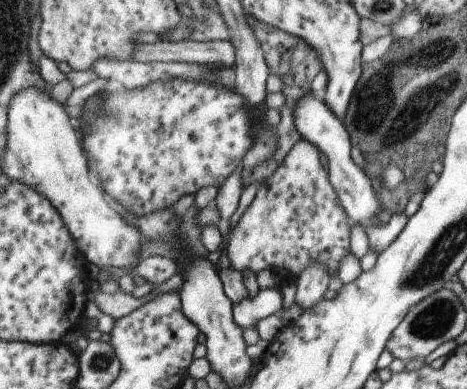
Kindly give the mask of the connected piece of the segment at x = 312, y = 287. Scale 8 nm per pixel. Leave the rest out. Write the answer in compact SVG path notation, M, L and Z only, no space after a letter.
M314 260L299 275L295 301L303 307L303 310L308 310L323 300L324 292L330 288L330 281L331 275L324 262Z

